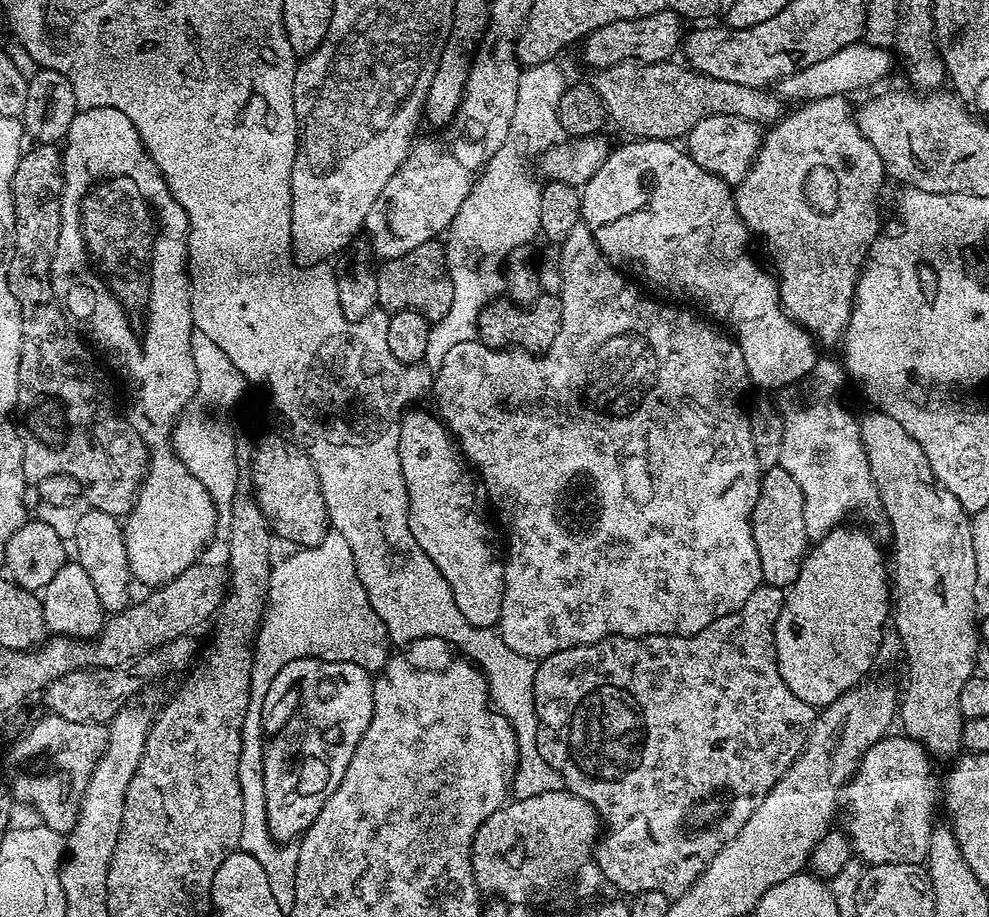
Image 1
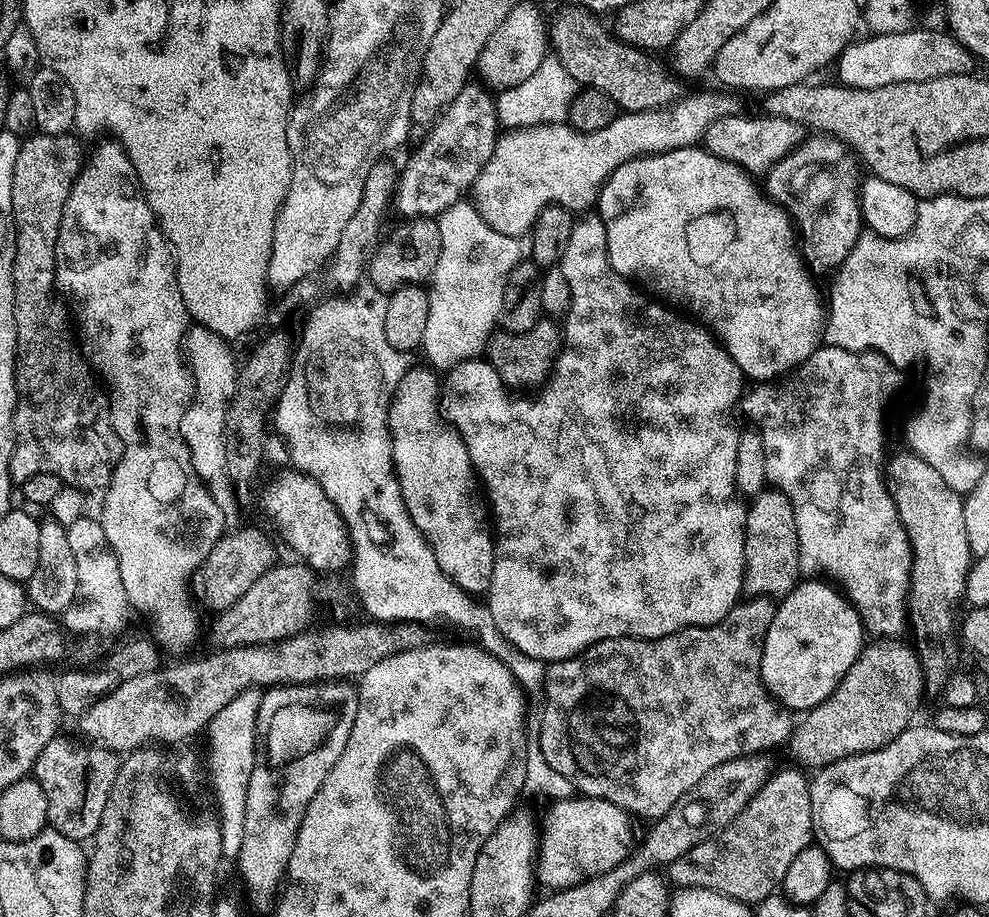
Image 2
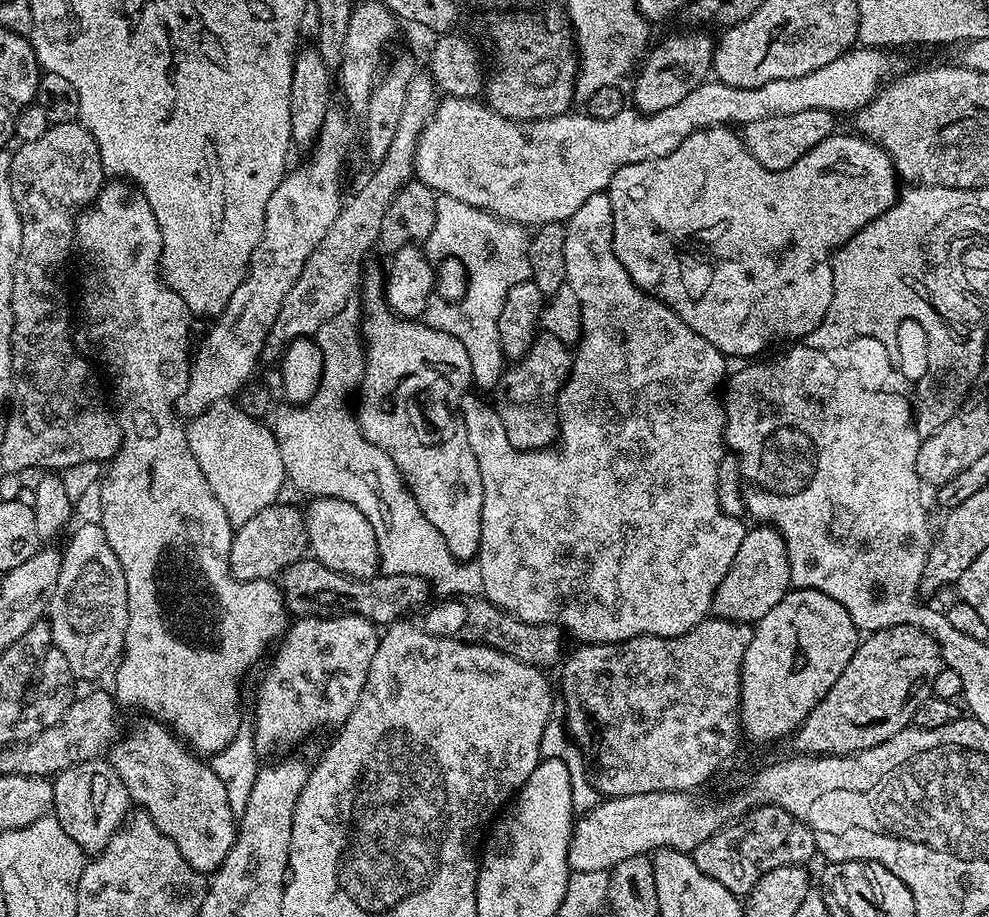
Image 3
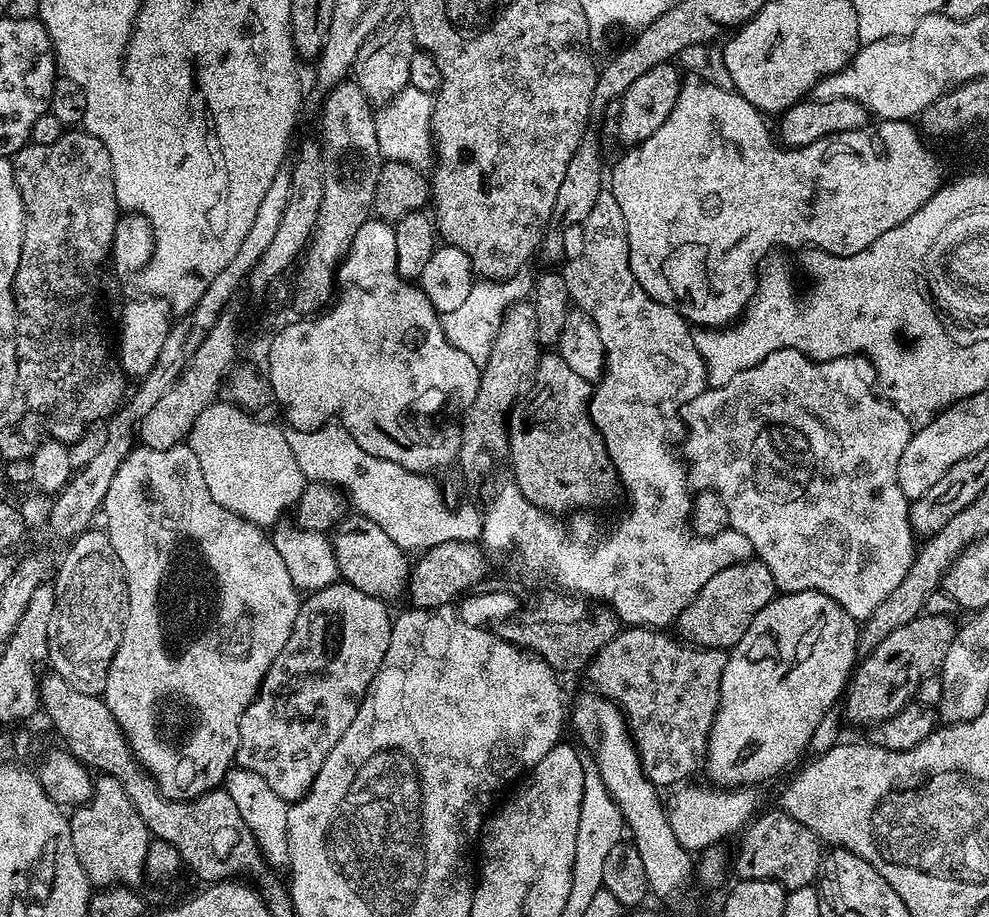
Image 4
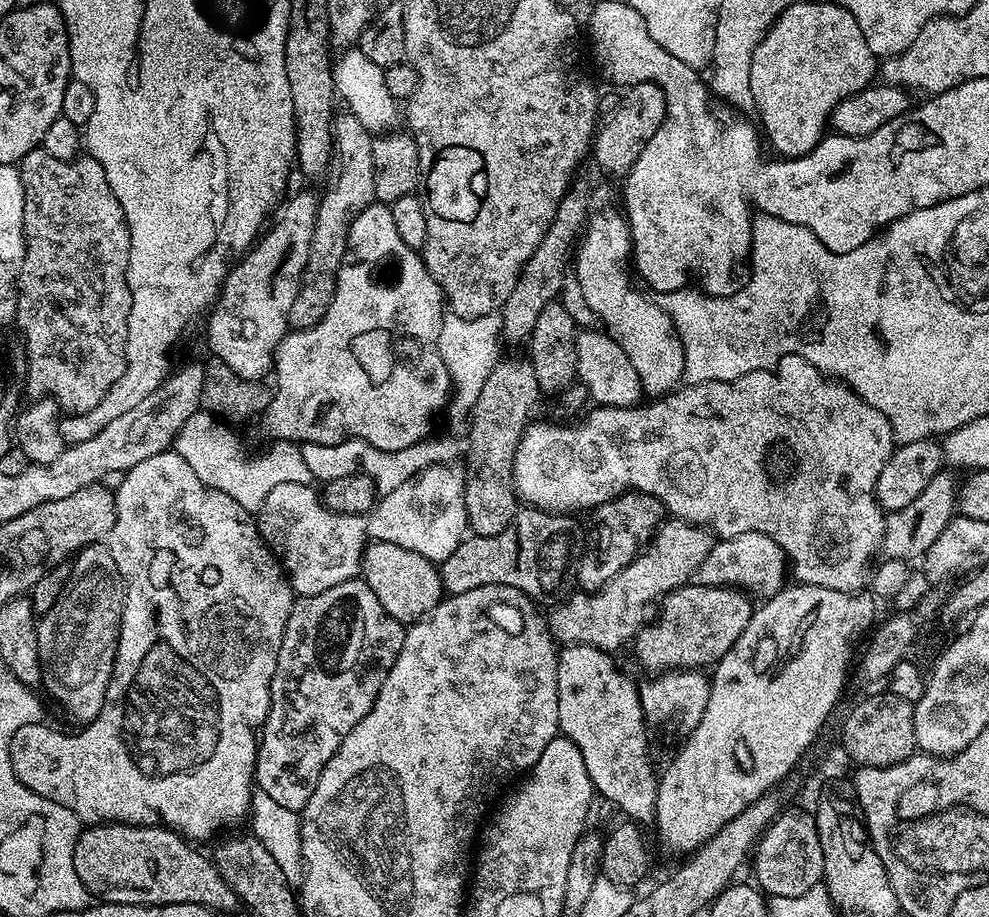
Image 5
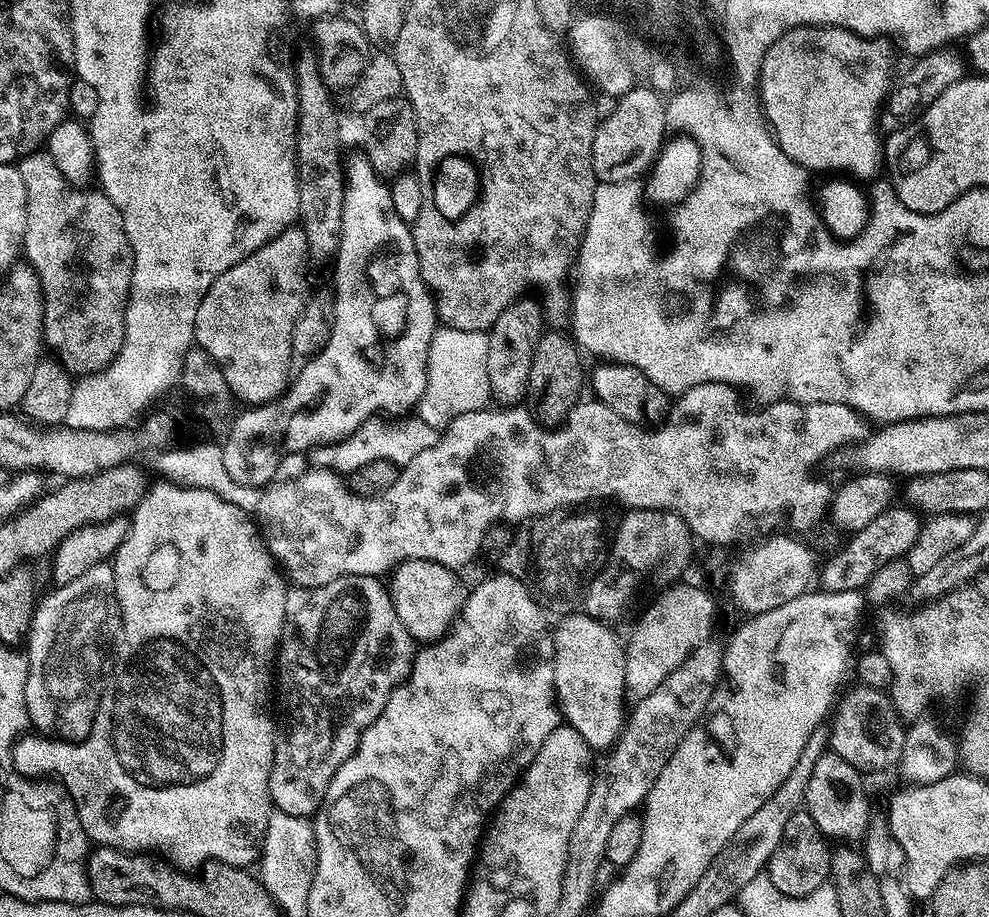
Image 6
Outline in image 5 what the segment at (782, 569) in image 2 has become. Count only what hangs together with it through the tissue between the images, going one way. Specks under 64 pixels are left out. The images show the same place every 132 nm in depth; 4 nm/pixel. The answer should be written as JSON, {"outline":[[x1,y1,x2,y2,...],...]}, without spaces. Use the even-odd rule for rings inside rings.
{"outline":[[695,582,674,589,659,601,659,606,656,621,645,623,634,639,636,660,648,674,715,666,738,642,754,611,753,601,739,588]]}

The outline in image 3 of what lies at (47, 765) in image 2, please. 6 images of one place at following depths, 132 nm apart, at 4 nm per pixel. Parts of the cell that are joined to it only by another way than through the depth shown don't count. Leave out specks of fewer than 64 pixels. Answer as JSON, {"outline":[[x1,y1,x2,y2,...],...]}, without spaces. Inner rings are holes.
{"outline":[[97,758,70,766,56,773,51,781,53,804,51,811,56,821,74,838,85,854,101,852,110,838,124,825,130,815,128,792,122,786,122,778,112,769,107,759]]}

